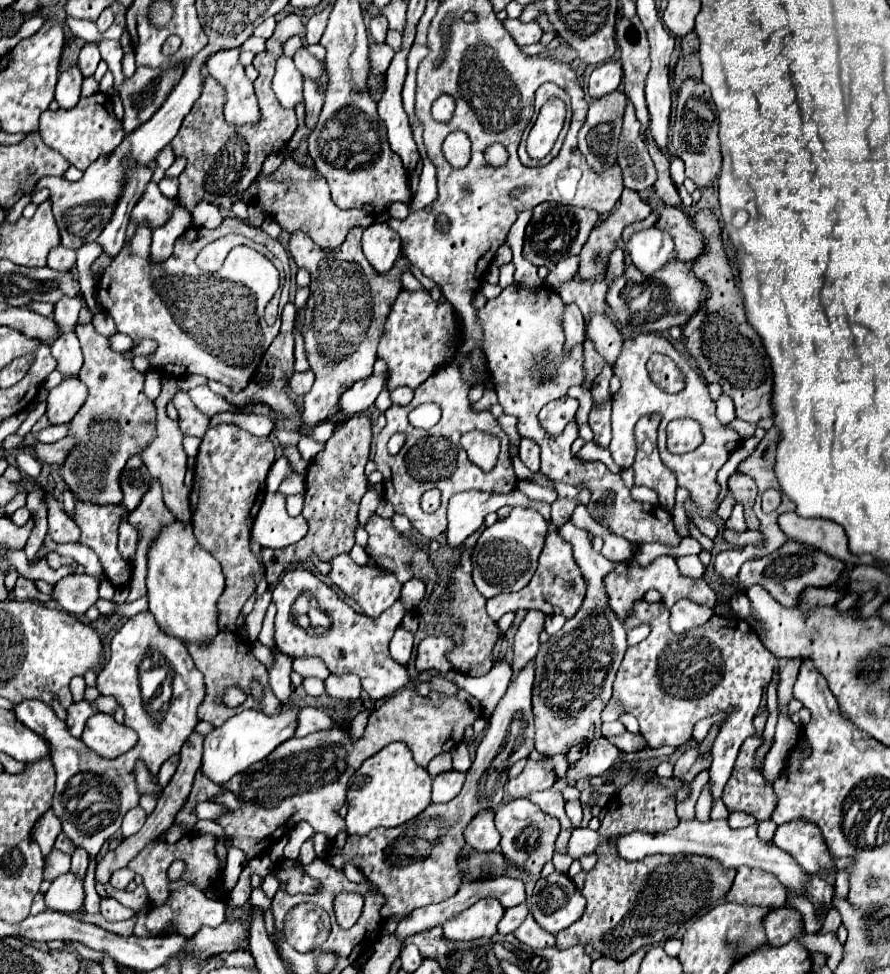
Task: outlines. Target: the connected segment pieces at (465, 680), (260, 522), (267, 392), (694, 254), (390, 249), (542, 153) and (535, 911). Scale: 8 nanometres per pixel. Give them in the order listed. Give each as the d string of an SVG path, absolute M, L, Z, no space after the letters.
M498 661L481 677L468 677L456 671L450 671L446 677L450 677L458 687L466 689L472 697L476 697L486 713L492 713L492 707L496 707L496 703L500 701L500 695L506 691L510 683L512 665L506 661Z
M268 493L252 525L252 539L270 549L288 547L298 543L306 531L308 523L304 517L290 517L286 511L284 495Z
M288 303L282 311L282 327L280 327L278 337L272 341L270 349L266 351L264 363L260 363L260 371L256 373L256 379L252 379L252 383L244 391L240 391L240 395L232 395L232 391L228 391L228 387L224 387L222 383L216 383L216 381L210 381L208 387L214 393L224 395L230 403L234 403L238 407L244 407L250 401L260 401L260 403L270 405L270 409L276 413L294 415L298 411L298 407L292 403L292 399L288 395L288 379L292 375L292 365L294 365L294 333L292 333L294 331L294 317L296 317L296 307L292 303Z
M658 207L656 213L660 215L658 227L668 231L674 237L676 255L680 255L680 259L694 261L706 251L704 237L694 227L690 217L686 217L682 211L678 211L674 207Z
M372 223L362 235L366 259L380 273L388 273L400 253L400 235L386 223Z
M550 97L544 103L544 107L540 109L536 125L532 127L530 137L528 137L526 149L532 159L542 159L552 151L552 147L558 139L558 133L564 125L564 119L566 119L566 107L564 107L562 99Z
M554 871L548 877L542 877L530 899L530 913L536 923L548 933L560 933L576 923L586 909L586 899L576 889L574 881Z

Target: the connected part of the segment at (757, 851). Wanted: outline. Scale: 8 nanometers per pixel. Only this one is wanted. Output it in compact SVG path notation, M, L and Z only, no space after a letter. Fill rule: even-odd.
M690 819L690 821L680 821L678 827L668 829L664 833L656 833L656 835L648 835L648 833L640 833L640 831L632 833L632 835L624 835L616 841L616 845L618 845L620 857L624 857L628 861L640 861L654 853L666 853L666 855L696 853L696 855L708 855L712 859L718 859L720 863L724 863L724 867L730 867L730 869L738 869L740 865L764 869L764 871L774 873L780 879L780 883L786 885L788 891L794 891L794 893L806 897L804 883L808 883L810 875L800 871L800 867L796 867L796 863L792 863L792 857L784 855L784 851L780 851L774 843L762 841L756 835L756 825L744 827L744 829L730 829L726 819L724 821Z

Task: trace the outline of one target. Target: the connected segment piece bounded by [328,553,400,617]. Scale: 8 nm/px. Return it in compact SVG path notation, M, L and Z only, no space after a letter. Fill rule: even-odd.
M346 553L338 555L330 561L330 573L328 575L330 575L334 585L338 585L348 597L352 597L356 603L360 603L360 607L364 609L364 613L368 617L378 617L386 607L392 607L392 603L400 599L400 583L398 583L394 573L382 571L372 563L366 567L360 567Z

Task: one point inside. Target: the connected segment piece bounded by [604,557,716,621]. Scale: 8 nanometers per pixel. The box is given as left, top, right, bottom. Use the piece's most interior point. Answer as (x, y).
(628, 582)

